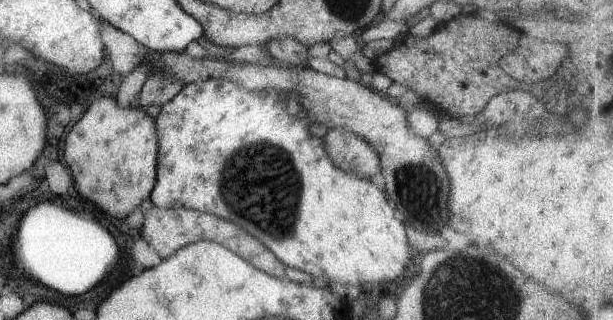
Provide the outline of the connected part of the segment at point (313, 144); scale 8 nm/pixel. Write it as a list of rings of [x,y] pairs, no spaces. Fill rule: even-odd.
[[[207,78],[203,81],[191,82],[181,86],[182,88],[168,102],[161,107],[158,115],[154,118],[155,133],[157,133],[157,179],[155,187],[151,193],[151,203],[159,207],[189,208],[198,212],[213,213],[217,217],[223,217],[237,227],[245,229],[251,237],[261,241],[283,265],[299,269],[311,277],[323,277],[329,284],[351,283],[360,288],[367,288],[372,283],[380,285],[391,279],[395,279],[407,269],[407,259],[413,259],[412,252],[407,244],[404,224],[393,217],[393,205],[389,198],[383,194],[381,189],[377,189],[371,180],[358,178],[341,171],[332,164],[329,156],[325,153],[324,141],[309,137],[309,124],[306,119],[300,119],[296,115],[289,116],[285,112],[284,97],[277,92],[269,90],[260,92],[259,90],[246,90],[236,83],[221,80],[219,78]]]

